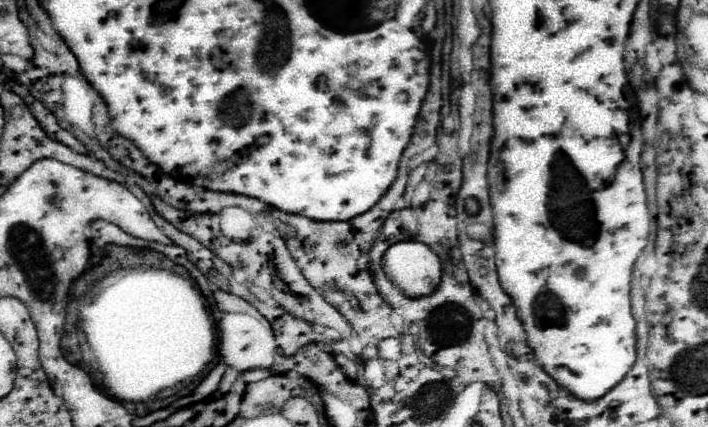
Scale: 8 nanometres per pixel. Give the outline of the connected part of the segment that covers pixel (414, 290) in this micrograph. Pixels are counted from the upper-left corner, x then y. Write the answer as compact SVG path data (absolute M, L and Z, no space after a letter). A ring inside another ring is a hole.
M401 241L383 255L387 277L409 297L423 297L437 289L441 281L439 257L419 241Z

